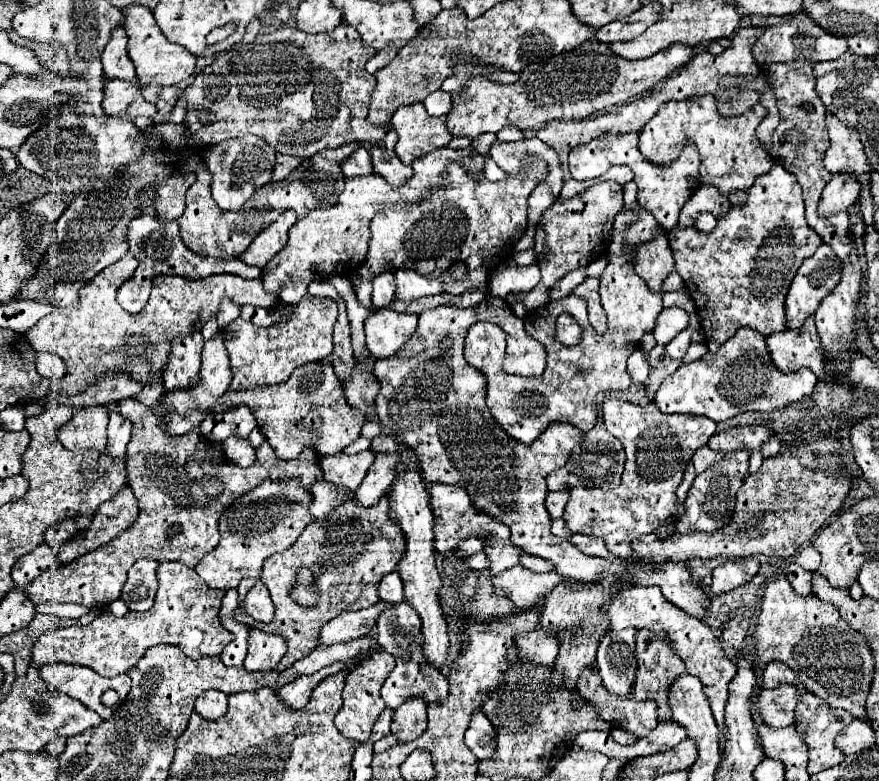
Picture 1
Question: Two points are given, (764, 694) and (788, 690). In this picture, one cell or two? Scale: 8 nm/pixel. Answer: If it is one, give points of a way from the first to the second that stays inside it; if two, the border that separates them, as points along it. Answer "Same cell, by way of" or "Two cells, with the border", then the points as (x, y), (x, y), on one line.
Same cell, by way of (776, 693)

